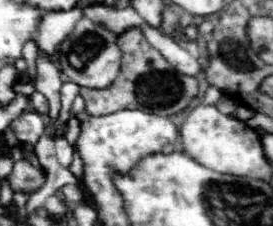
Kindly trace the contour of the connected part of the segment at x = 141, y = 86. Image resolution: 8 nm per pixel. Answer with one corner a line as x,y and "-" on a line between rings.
139,29
125,31
117,39
117,45
123,51
123,65
117,81
107,89
79,89
79,95
85,99
85,109
91,115
109,115
121,109
141,109
169,117
189,107
189,103
199,93
197,79
175,71
175,67
147,43

